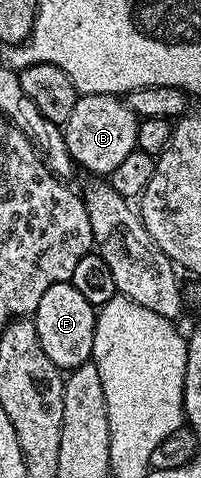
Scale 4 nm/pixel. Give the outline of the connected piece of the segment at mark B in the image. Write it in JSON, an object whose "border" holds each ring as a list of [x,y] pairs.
{"border":[[[86,93],[78,96],[75,108],[65,120],[63,130],[67,143],[67,151],[78,166],[87,169],[93,175],[107,175],[131,155],[131,151],[137,148],[137,123],[139,118],[131,111],[131,107],[116,93]]]}

